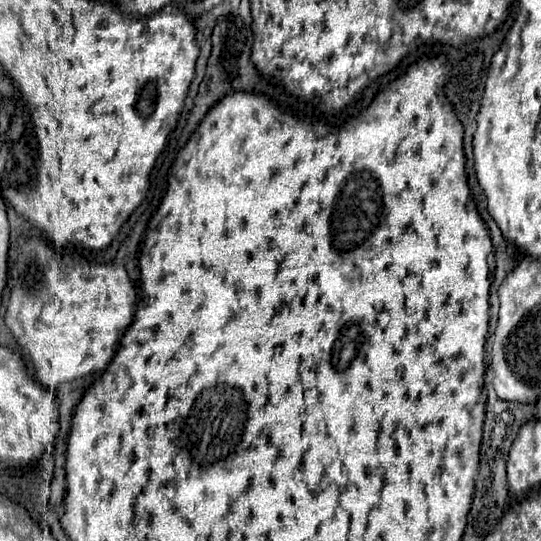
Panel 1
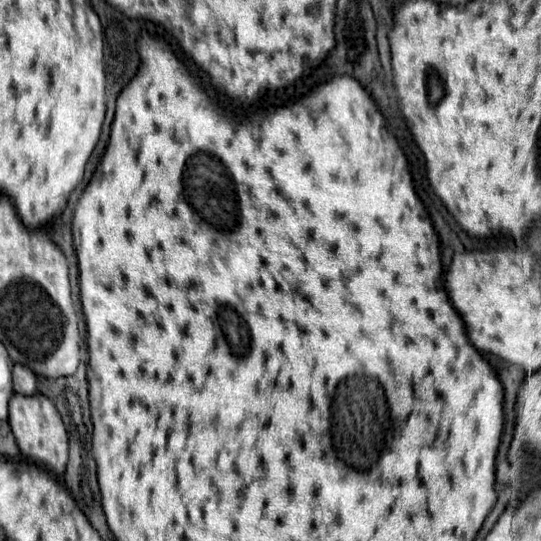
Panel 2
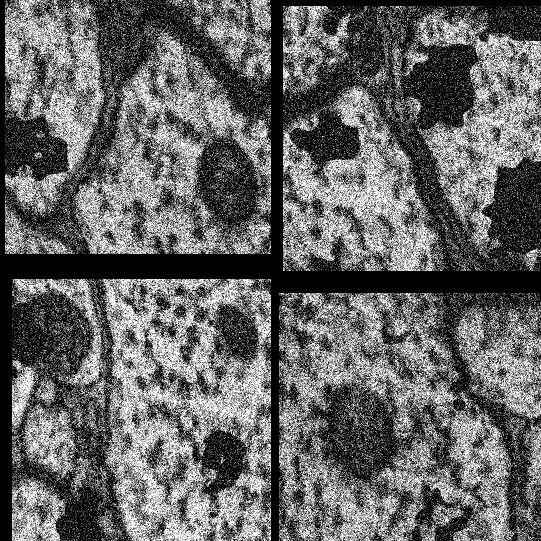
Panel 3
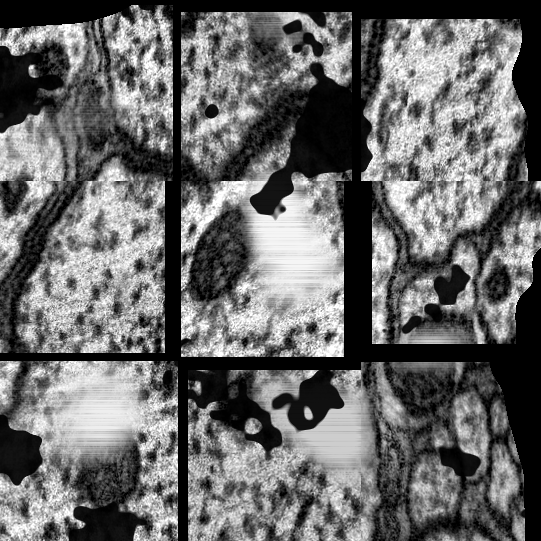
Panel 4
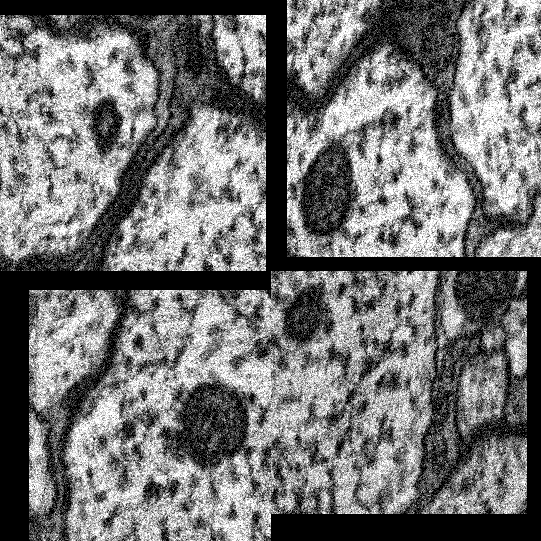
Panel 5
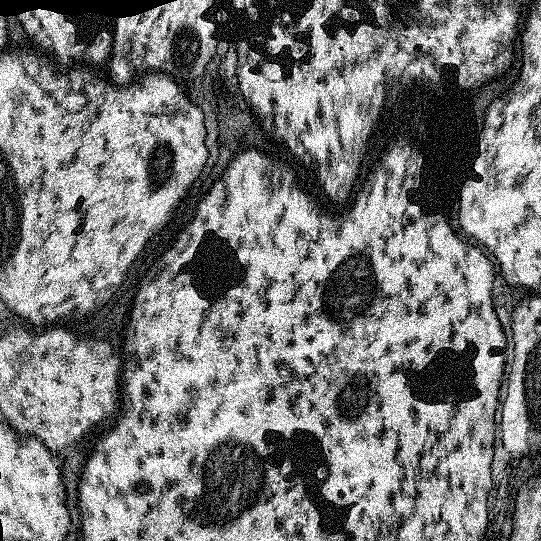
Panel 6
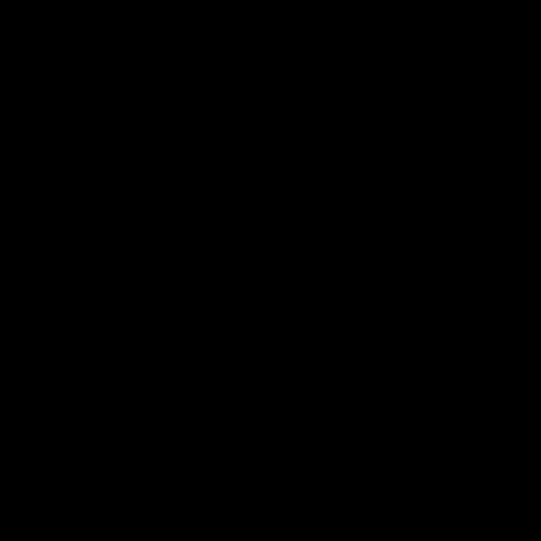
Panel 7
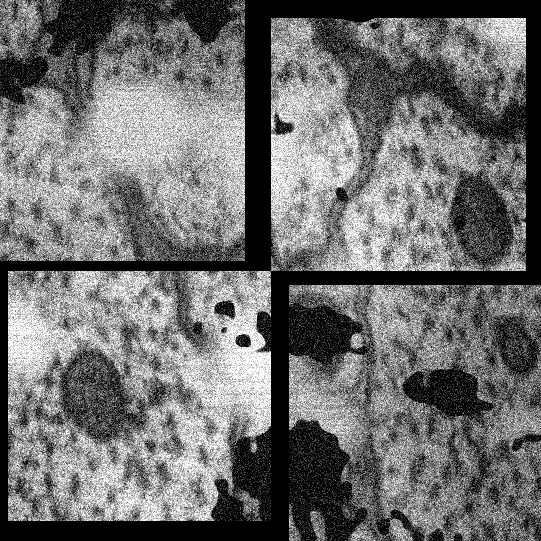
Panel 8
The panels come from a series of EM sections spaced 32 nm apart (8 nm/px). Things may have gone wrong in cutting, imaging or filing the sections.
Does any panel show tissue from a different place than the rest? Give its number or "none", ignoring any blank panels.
none

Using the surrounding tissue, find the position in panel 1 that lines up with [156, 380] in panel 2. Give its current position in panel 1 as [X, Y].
[418, 398]

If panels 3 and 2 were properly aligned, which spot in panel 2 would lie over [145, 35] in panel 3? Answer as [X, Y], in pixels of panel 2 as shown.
[140, 53]

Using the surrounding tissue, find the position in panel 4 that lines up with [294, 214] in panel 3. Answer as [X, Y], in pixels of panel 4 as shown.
[160, 271]

